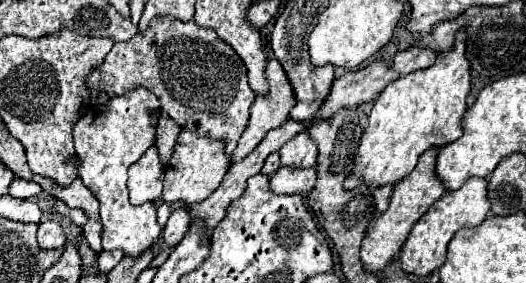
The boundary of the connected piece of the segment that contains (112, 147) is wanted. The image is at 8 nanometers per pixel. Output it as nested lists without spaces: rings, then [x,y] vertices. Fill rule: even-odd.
[[[132,89],[120,97],[110,99],[106,105],[90,109],[74,127],[76,153],[82,157],[80,179],[100,201],[100,221],[104,225],[102,247],[104,251],[122,249],[126,257],[140,257],[140,253],[152,249],[162,233],[156,221],[154,203],[140,207],[130,205],[126,189],[126,169],[138,161],[144,151],[156,141],[156,123],[150,121],[148,111],[160,107],[158,99],[148,89]]]

